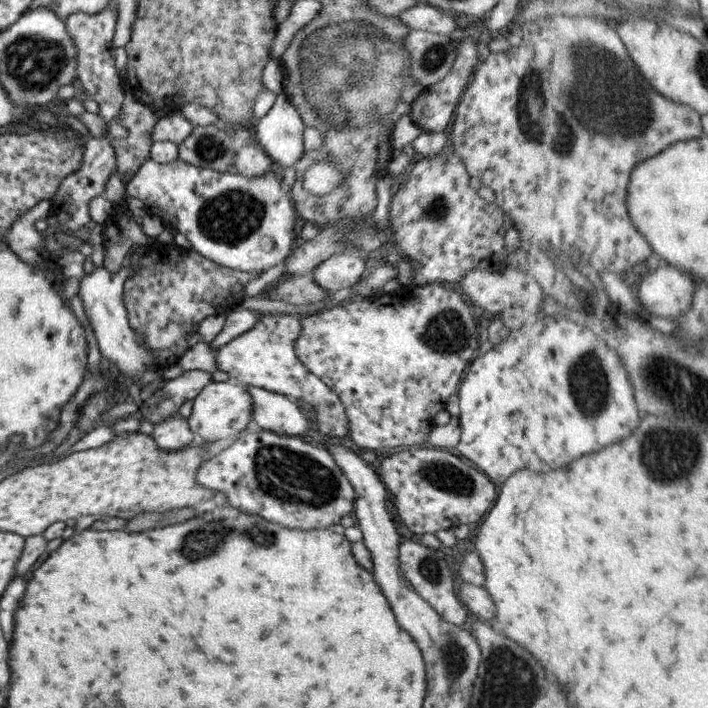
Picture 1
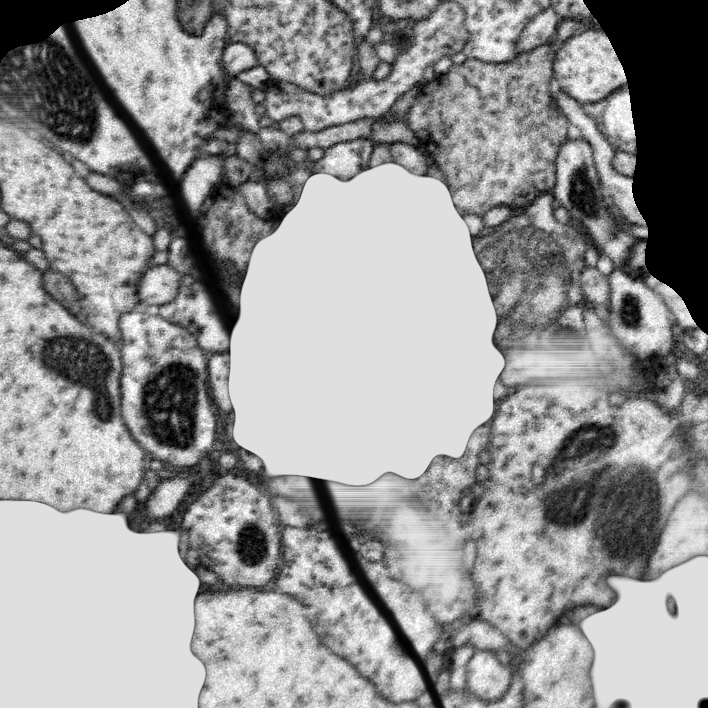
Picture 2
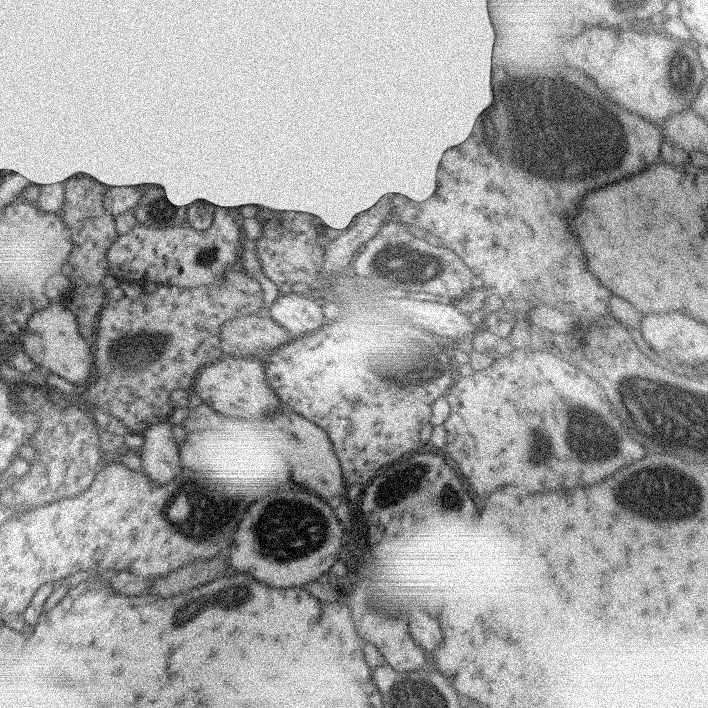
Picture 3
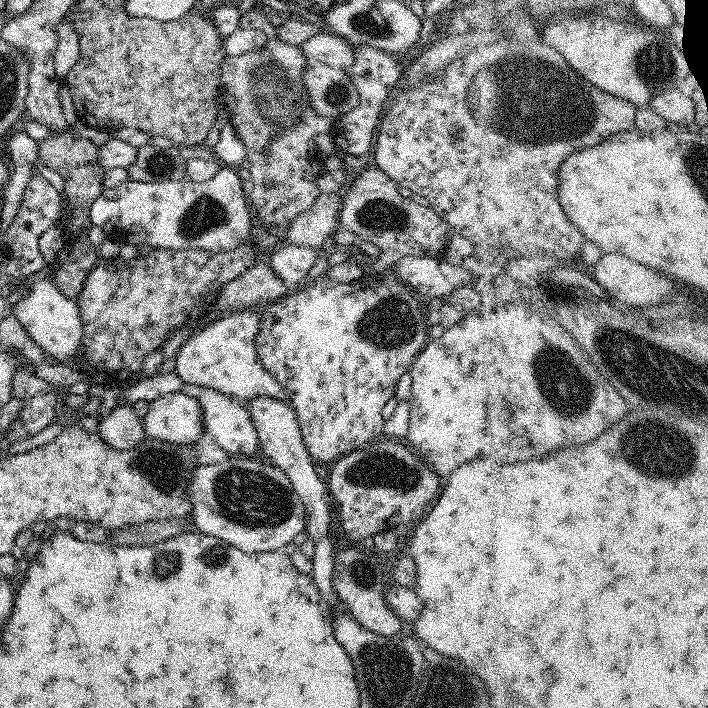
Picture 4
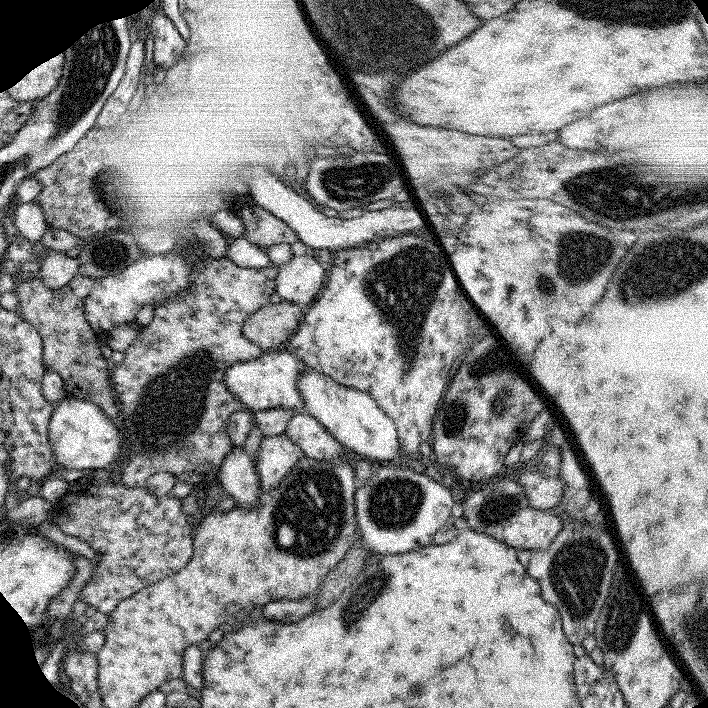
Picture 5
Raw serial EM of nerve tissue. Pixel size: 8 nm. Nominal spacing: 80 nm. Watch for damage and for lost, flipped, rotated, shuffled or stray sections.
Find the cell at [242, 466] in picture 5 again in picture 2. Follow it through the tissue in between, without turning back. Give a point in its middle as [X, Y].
[159, 284]

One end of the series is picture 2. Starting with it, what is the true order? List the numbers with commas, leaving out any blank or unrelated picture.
2, 1, 4, 3, 5

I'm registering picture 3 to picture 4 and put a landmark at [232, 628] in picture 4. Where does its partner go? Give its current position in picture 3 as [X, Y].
[261, 670]

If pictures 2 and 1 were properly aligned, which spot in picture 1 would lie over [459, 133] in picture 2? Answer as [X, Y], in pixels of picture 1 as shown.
[175, 71]

